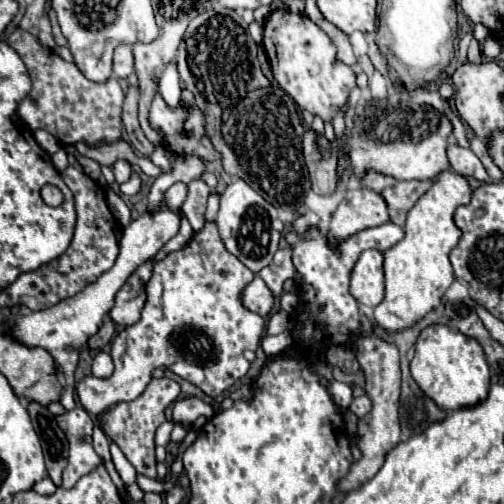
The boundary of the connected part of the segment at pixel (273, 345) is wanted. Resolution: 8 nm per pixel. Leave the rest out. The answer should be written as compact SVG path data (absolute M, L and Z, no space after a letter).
M283 332L283 334L277 334L277 336L267 334L261 340L261 348L265 350L267 356L279 356L279 354L283 354L283 352L293 348L293 338L291 338L289 332Z

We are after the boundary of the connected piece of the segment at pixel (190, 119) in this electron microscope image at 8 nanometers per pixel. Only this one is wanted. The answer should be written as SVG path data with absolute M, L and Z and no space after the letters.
M157 90L155 96L153 96L153 102L151 102L151 108L149 108L149 124L151 124L151 128L155 128L161 134L165 146L177 156L191 154L191 156L199 156L203 162L213 162L213 160L221 158L219 152L215 150L215 146L211 144L211 140L205 134L205 116L197 108L195 98L189 90L181 92L181 102L179 102L177 110L171 110L165 104L165 100L161 98L161 92Z

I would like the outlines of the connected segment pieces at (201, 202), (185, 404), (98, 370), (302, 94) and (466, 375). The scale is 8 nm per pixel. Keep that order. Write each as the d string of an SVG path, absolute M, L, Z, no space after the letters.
M193 180L189 184L189 194L187 194L187 200L183 204L183 212L189 220L189 224L193 226L195 232L203 230L205 226L205 208L207 208L207 198L209 198L211 190L207 190L207 184L201 182L201 180Z
M181 398L179 402L175 402L175 408L173 408L175 422L195 422L199 416L211 418L213 414L215 410L197 398Z
M99 352L93 360L93 376L97 378L109 378L113 374L113 362L107 352Z
M287 8L273 10L263 26L263 48L267 52L275 82L295 100L297 108L331 122L341 106L349 102L349 92L357 86L357 74L351 66L335 62L335 44L305 14L293 14Z
M433 324L421 330L415 344L415 356L411 360L411 376L441 410L475 406L487 398L491 386L489 366L479 342L443 324Z

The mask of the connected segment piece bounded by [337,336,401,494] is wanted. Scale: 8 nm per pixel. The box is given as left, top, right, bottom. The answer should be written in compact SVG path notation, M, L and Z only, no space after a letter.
M367 336L357 340L355 344L355 354L357 360L365 372L365 380L367 380L367 396L373 402L373 408L369 414L365 414L359 420L359 432L357 432L357 446L361 450L361 458L355 460L349 468L349 472L337 482L337 492L351 492L357 490L359 486L363 486L367 480L371 480L379 468L385 462L385 456L391 448L395 448L399 444L399 414L397 414L397 406L399 406L399 382L401 382L401 370L399 370L399 352L393 344L377 338L377 336Z

